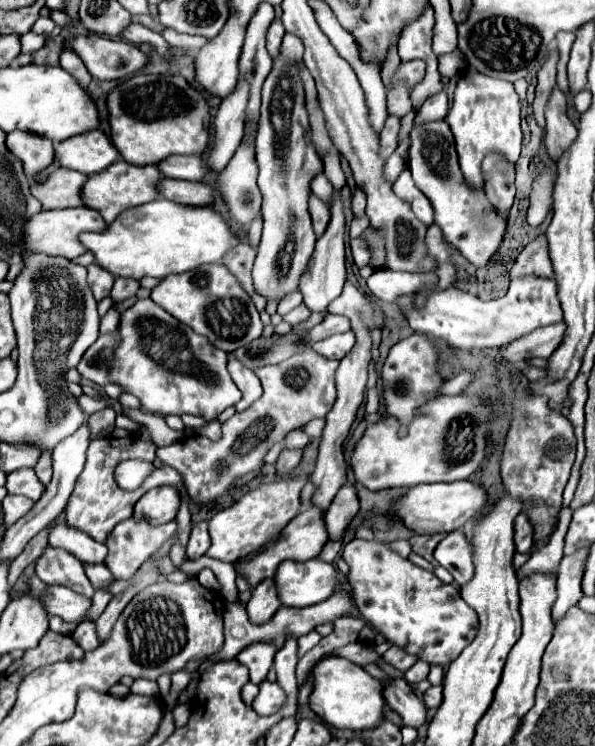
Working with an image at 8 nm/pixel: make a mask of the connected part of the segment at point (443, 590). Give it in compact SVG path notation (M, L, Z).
M353 538L343 548L343 560L349 564L349 584L355 606L361 616L375 626L391 644L415 652L427 664L451 664L459 652L475 638L475 610L461 598L459 590L443 584L433 572L427 572L381 542Z

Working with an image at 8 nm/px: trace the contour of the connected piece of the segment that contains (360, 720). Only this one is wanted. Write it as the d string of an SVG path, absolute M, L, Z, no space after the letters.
M325 658L321 660L315 668L315 692L311 694L309 700L309 708L323 718L323 722L327 722L333 728L339 730L373 730L379 724L383 724L385 716L383 716L383 708L385 708L385 700L383 700L383 684L373 678L371 674L367 674L361 666L345 660L345 658Z

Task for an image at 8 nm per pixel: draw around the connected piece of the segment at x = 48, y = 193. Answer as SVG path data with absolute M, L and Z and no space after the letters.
M59 168L45 182L33 184L31 192L35 192L35 198L43 204L45 210L75 208L83 204L81 188L85 182L87 176L83 176L81 172Z

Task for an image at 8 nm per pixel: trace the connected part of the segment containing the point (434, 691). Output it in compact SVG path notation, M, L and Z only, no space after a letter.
M431 686L425 694L423 694L423 702L427 708L437 708L443 700L443 686Z

